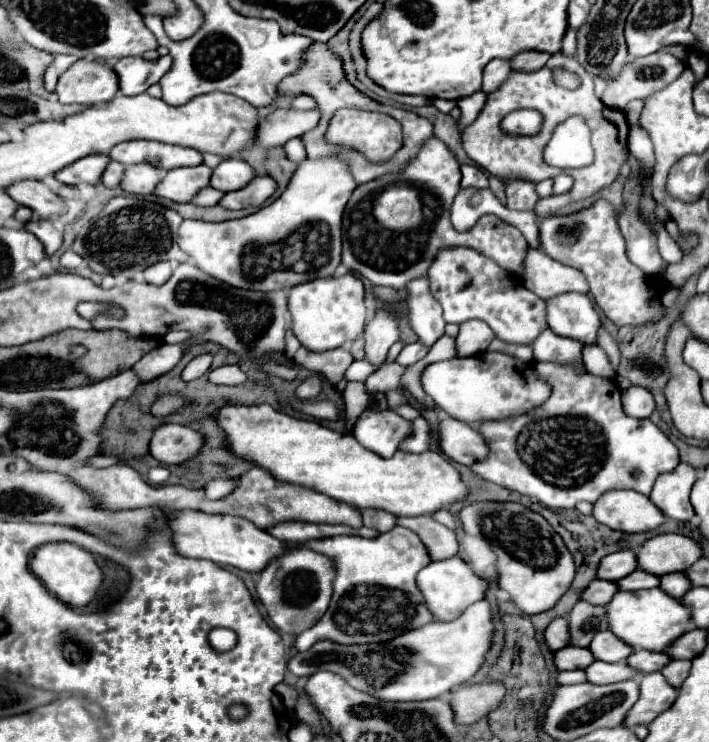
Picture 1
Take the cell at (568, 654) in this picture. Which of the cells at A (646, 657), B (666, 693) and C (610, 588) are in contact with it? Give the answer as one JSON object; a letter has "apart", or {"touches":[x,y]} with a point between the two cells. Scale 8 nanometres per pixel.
{"A":"apart","B":"apart","C":"apart"}

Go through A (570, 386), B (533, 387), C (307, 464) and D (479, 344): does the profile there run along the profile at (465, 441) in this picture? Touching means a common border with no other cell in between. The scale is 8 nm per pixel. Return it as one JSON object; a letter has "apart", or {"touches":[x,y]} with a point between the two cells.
{"A":{"touches":[488,444]},"B":{"touches":[457,419]},"C":{"touches":[447,457]},"D":"apart"}

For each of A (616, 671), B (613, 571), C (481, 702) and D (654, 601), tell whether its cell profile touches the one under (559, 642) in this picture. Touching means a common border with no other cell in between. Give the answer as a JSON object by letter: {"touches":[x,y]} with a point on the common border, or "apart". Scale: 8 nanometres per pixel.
{"A":"apart","B":"apart","C":"apart","D":"apart"}

